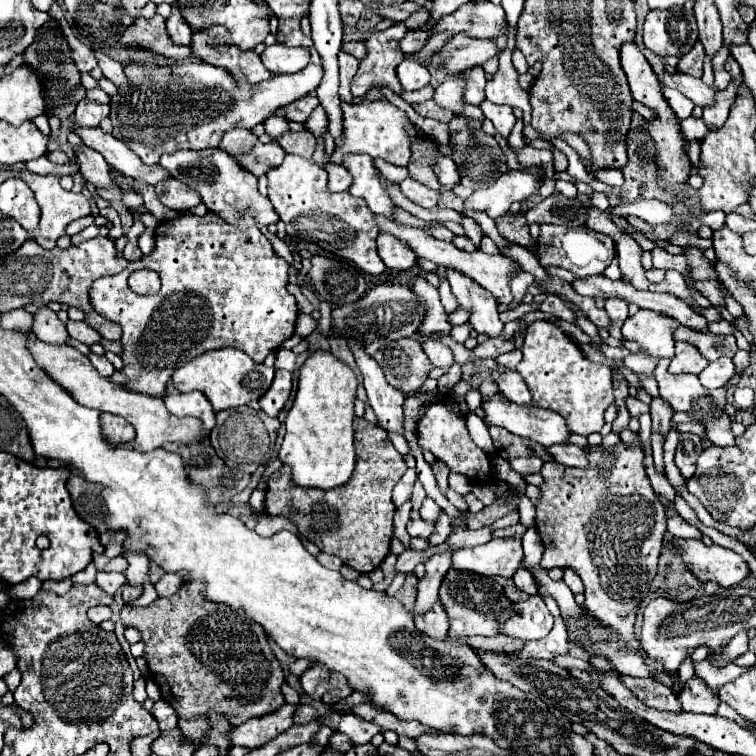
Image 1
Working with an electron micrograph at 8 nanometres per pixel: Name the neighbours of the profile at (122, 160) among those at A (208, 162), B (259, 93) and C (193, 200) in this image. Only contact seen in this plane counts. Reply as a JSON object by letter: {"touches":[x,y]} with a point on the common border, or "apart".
{"A":{"touches":[166,169]},"B":{"touches":[133,151]},"C":{"touches":[162,181]}}

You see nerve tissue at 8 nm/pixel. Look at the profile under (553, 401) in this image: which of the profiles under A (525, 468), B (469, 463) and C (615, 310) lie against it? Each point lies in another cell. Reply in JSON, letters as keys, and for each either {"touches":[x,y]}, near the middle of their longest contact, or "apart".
{"A":"apart","B":"apart","C":"apart"}

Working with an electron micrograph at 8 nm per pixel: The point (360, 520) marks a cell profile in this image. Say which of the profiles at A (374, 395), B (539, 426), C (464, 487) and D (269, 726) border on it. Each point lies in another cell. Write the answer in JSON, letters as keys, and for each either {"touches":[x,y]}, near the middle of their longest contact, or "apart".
{"A":{"touches":[381,428]},"B":"apart","C":"apart","D":"apart"}

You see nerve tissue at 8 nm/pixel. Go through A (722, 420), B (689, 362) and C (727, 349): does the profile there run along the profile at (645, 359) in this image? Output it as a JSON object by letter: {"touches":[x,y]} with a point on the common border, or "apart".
{"A":{"touches":[657,363]},"B":{"touches":[674,350]},"C":{"touches":[673,333]}}

